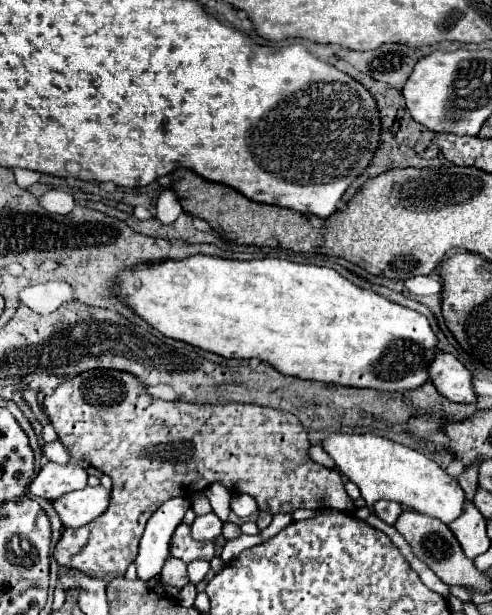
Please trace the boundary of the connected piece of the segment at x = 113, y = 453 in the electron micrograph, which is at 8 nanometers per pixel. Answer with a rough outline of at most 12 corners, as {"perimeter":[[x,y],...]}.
{"perimeter":[[126,371],[44,399],[114,479],[58,565],[124,577],[150,515],[216,481],[272,515],[356,505],[288,411],[154,399]]}

